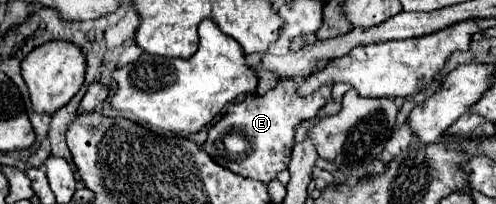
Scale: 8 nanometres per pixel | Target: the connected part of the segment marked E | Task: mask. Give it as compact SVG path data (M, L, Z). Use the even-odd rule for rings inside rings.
M276 85L264 95L246 95L244 101L234 103L228 109L228 113L210 127L208 139L202 145L202 149L212 157L214 163L230 169L232 173L262 183L270 183L288 165L298 123L316 117L328 99L330 99L330 87L324 87L310 97L298 97L294 87L280 87L280 85ZM230 135L232 139L240 139L242 145L240 151L228 147L226 139Z

